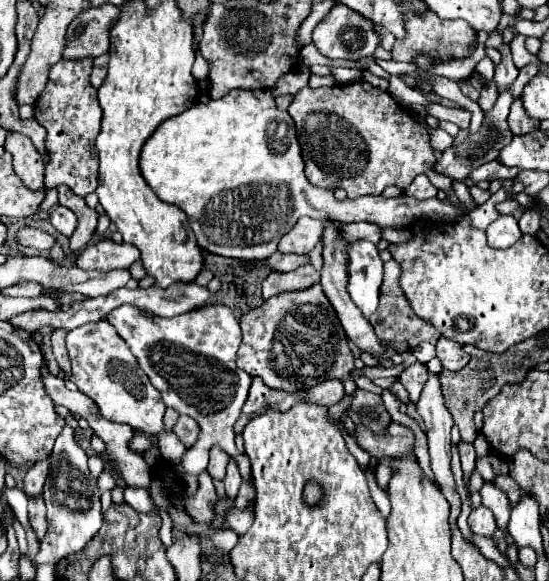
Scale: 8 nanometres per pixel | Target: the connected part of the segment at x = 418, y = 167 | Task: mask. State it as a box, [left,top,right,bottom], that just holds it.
[289,81,435,199]

